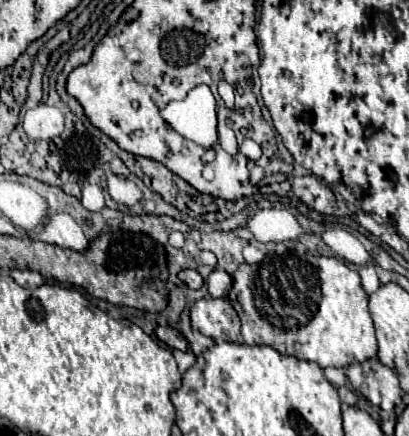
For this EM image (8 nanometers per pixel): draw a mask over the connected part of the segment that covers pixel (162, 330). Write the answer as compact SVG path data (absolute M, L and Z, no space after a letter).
M158 326L158 328L156 328L156 336L158 336L158 340L162 340L162 342L164 342L168 348L172 348L172 350L182 350L182 352L188 350L186 338L184 338L178 330L174 330L174 328Z

